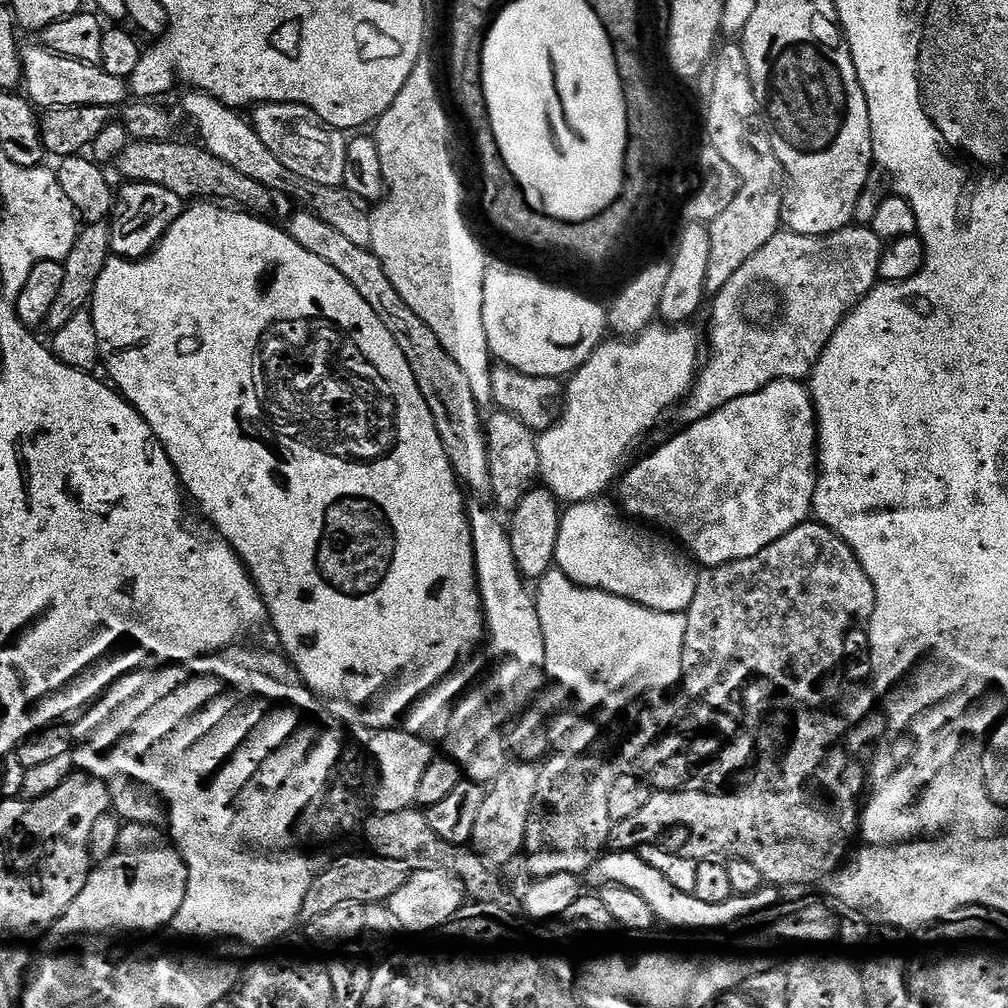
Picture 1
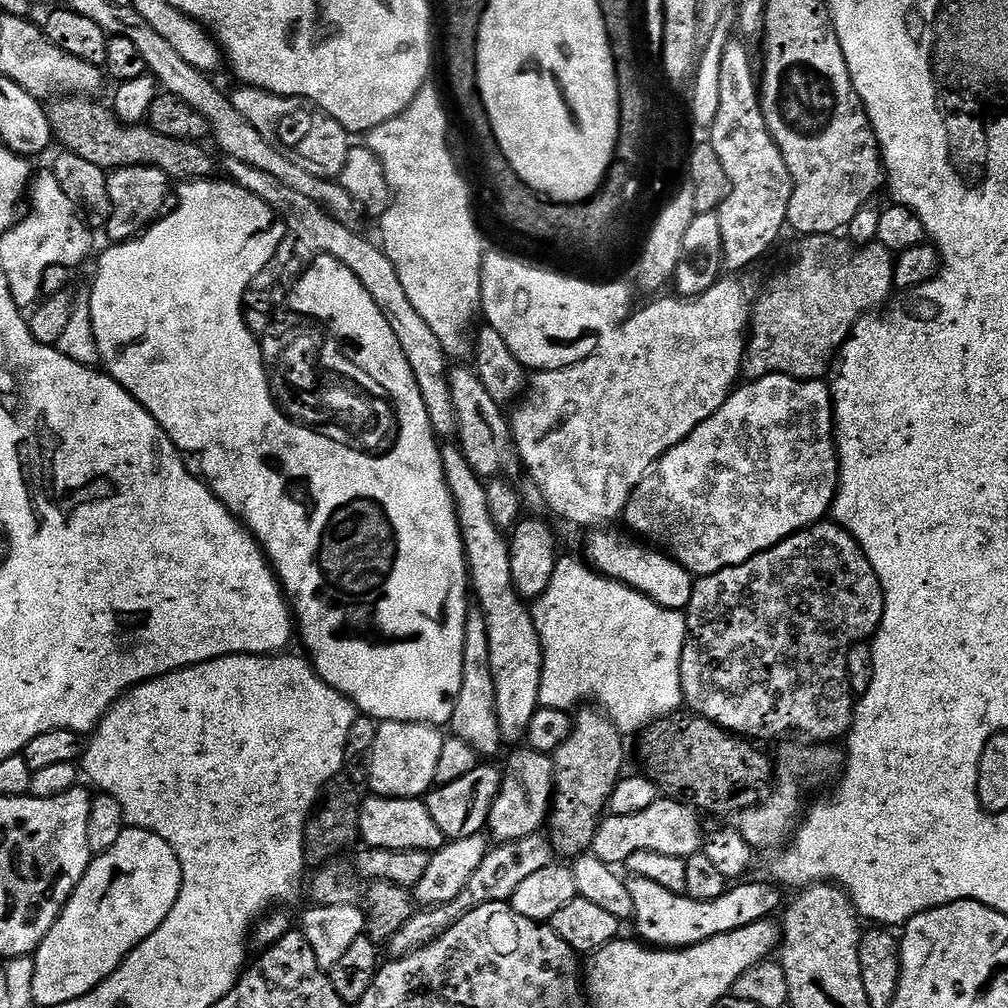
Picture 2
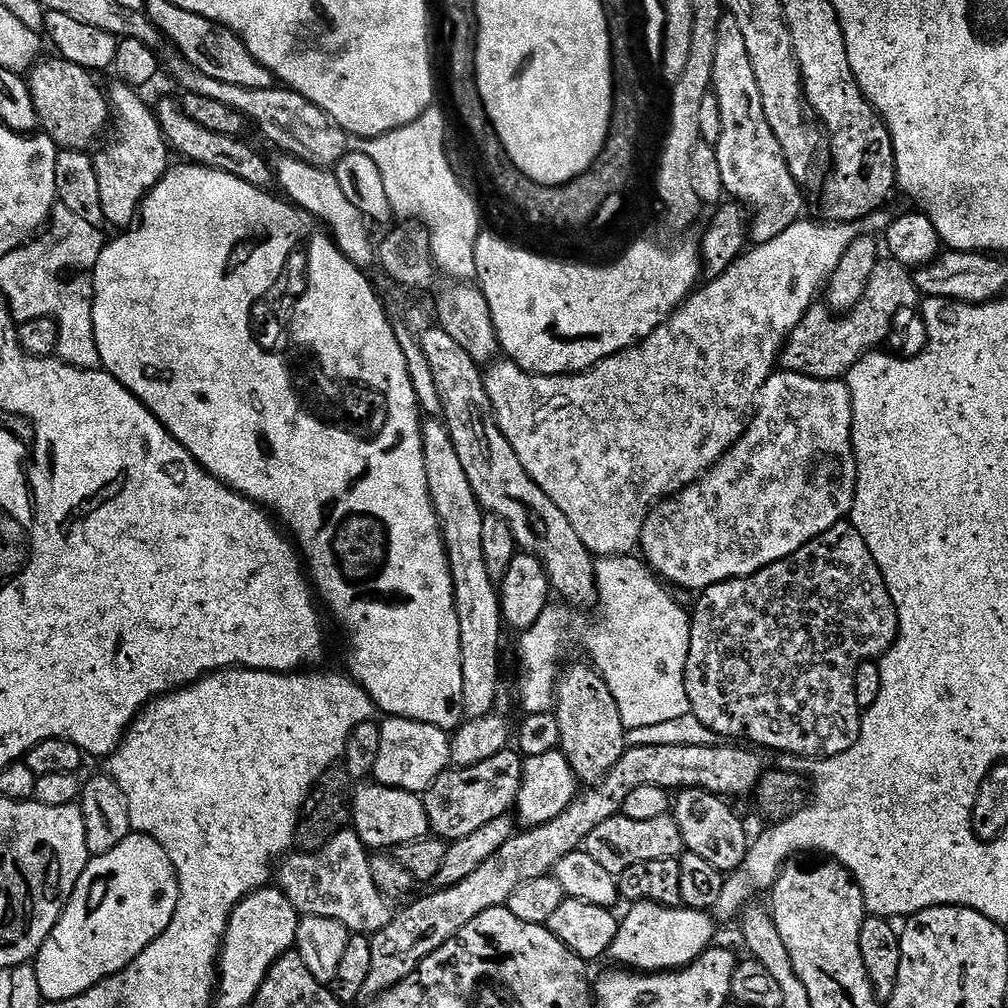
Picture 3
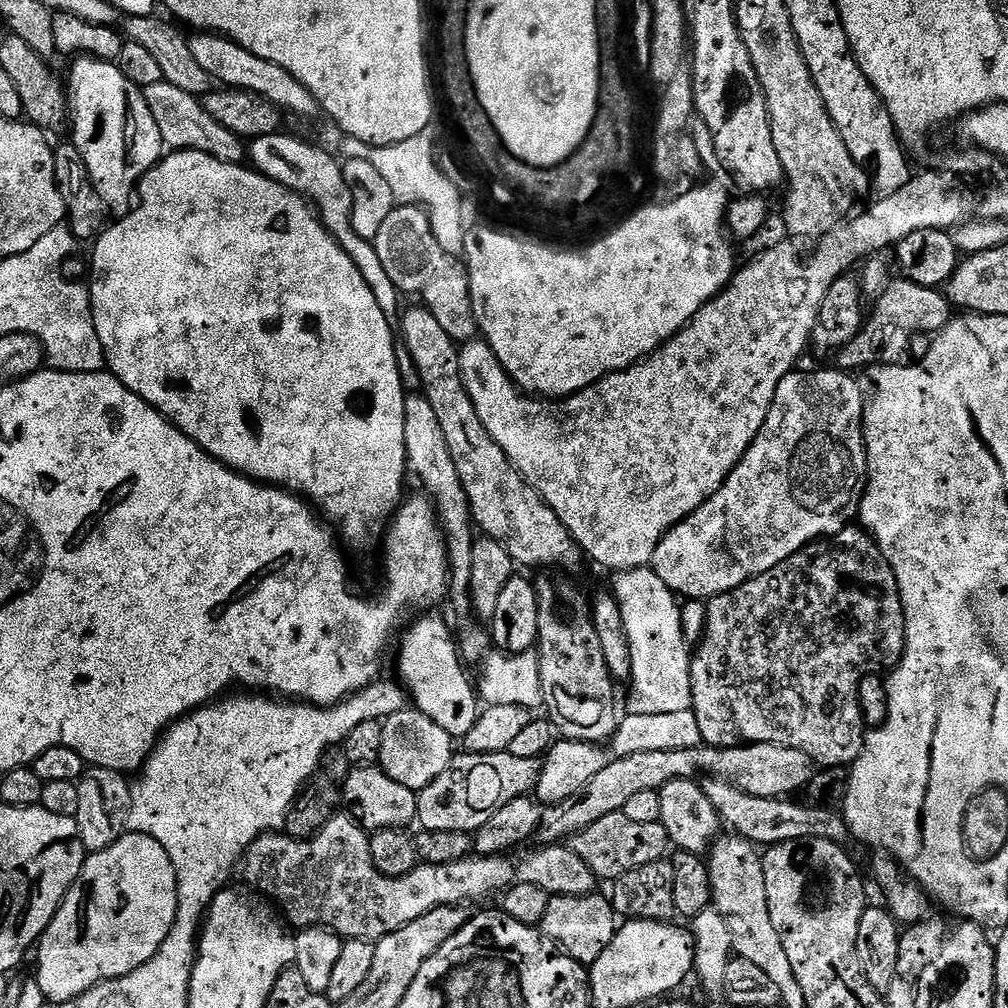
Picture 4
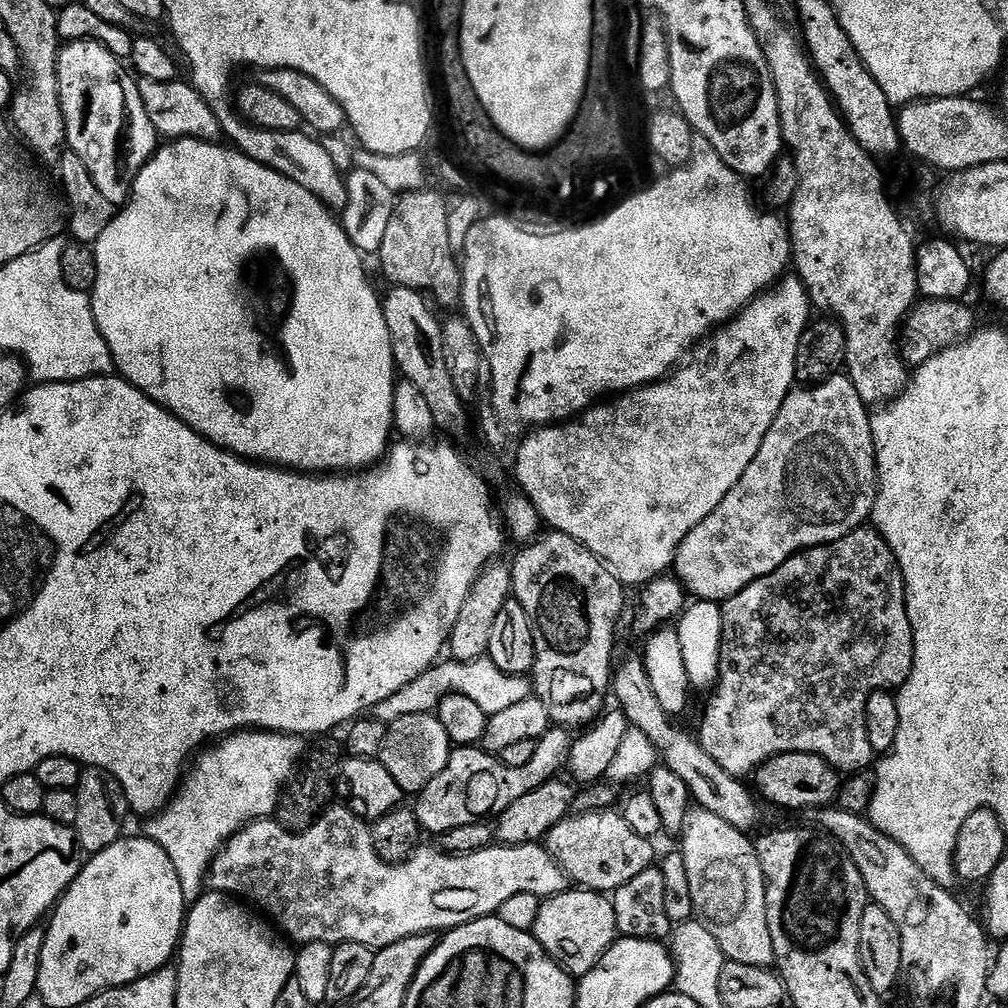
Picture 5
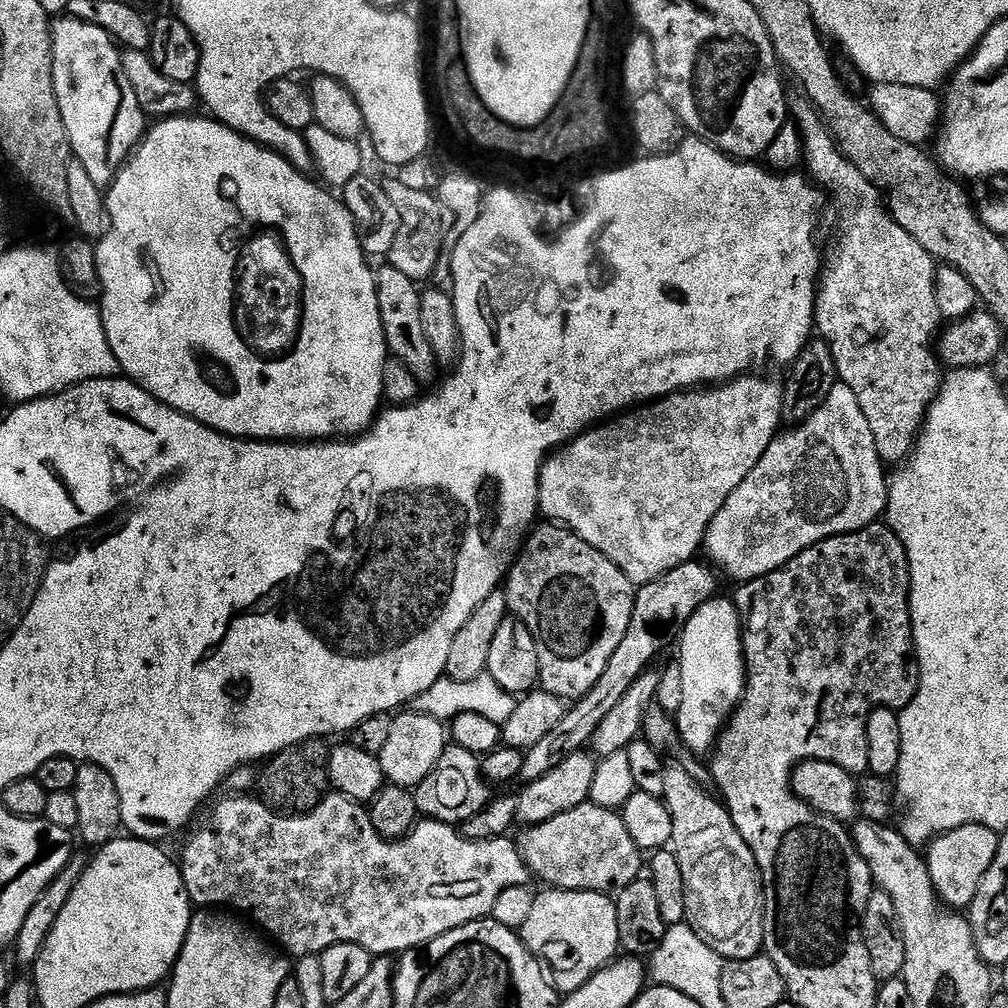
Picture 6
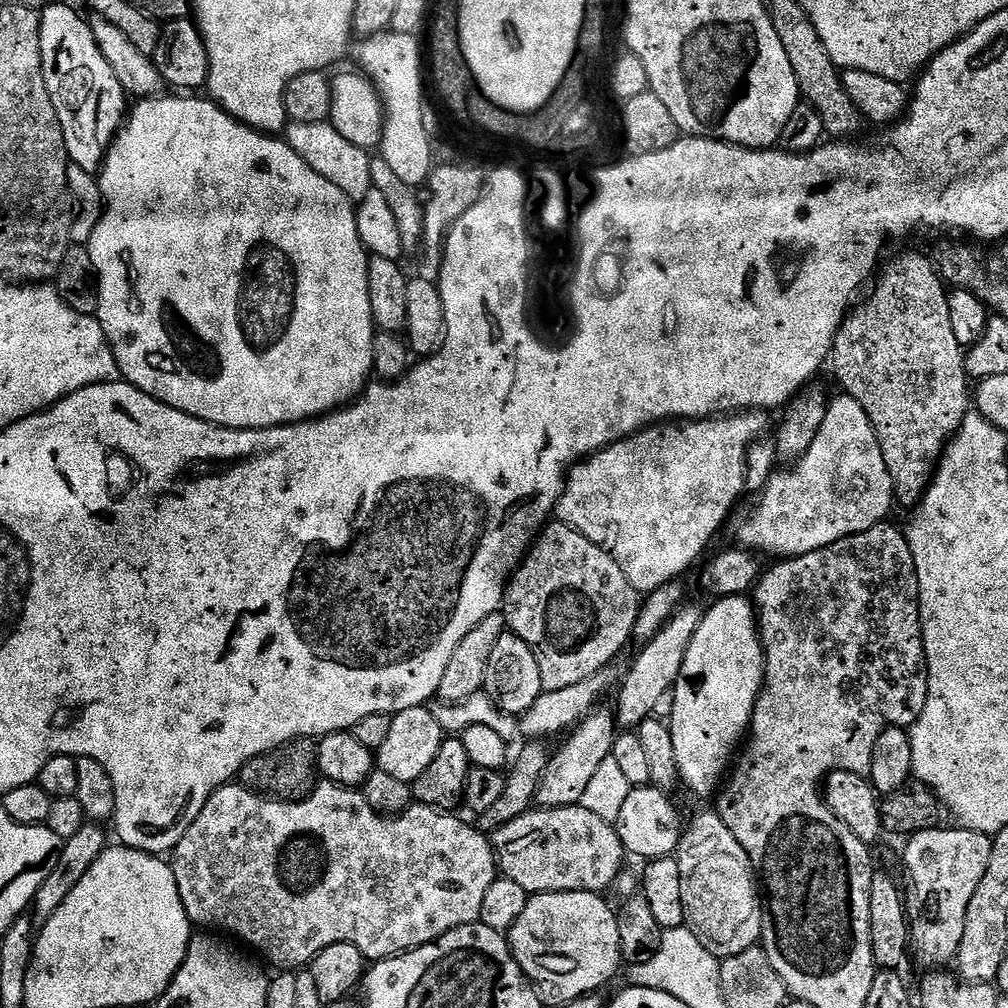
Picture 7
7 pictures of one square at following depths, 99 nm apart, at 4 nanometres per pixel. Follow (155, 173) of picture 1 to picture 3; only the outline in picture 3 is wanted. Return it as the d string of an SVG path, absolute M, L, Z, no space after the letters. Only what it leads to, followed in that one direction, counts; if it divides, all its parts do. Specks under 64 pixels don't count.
M51 58L52 60L41 59L27 73L26 79L30 98L34 98L34 108L37 125L41 133L51 138L61 151L87 151L88 144L95 140L104 130L107 122L111 121L111 103L106 97L106 92L95 84L93 73L86 71L82 66L74 66L74 62Z

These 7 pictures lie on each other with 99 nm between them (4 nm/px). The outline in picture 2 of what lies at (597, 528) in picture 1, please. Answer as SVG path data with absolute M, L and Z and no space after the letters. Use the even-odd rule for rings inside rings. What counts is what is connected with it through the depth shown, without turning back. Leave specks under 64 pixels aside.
M596 530L589 535L592 537L588 540L586 560L595 571L601 576L609 576L612 580L617 580L619 584L625 584L628 588L638 590L642 595L649 596L655 604L661 604L663 608L687 609L694 583L692 573L687 572L663 551L652 546L645 546L635 539L627 540L616 532L608 531L612 530ZM643 546L648 548L643 548Z

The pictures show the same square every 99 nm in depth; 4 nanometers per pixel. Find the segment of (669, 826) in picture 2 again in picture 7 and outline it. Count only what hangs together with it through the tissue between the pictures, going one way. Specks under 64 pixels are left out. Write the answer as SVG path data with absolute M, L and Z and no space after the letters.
M577 806L575 808L542 808L537 807L531 812L522 814L518 818L514 818L514 822L506 822L506 826L502 826L498 831L491 833L490 839L492 847L496 849L496 863L499 871L502 873L503 879L518 882L518 886L522 886L522 890L526 890L529 894L537 892L598 892L607 893L607 888L611 889L616 881L620 879L621 872L625 871L626 853L624 843L620 837L617 825L613 822L603 820L598 815L591 813L590 810Z

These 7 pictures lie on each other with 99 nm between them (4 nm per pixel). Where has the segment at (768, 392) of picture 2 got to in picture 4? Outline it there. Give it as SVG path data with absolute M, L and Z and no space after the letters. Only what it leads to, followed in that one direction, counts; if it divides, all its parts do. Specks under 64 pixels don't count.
M829 366L825 372L800 372L794 370L778 382L778 390L774 394L774 402L770 406L770 414L766 414L766 422L762 422L762 430L758 430L758 438L750 442L746 454L738 462L738 466L733 470L726 482L714 495L708 499L694 514L690 514L682 522L675 524L668 533L658 542L658 550L654 550L654 558L650 565L652 571L666 582L666 586L677 597L685 598L689 596L692 600L707 602L712 597L734 590L738 586L745 584L751 576L766 574L766 570L774 570L778 562L790 558L798 550L802 550L806 545L811 544L821 538L836 536L843 528L849 527L860 515L860 503L864 497L864 485L868 483L868 459L866 458L866 446L864 445L864 397L865 391L862 384L855 380L855 375L844 370L837 370Z

